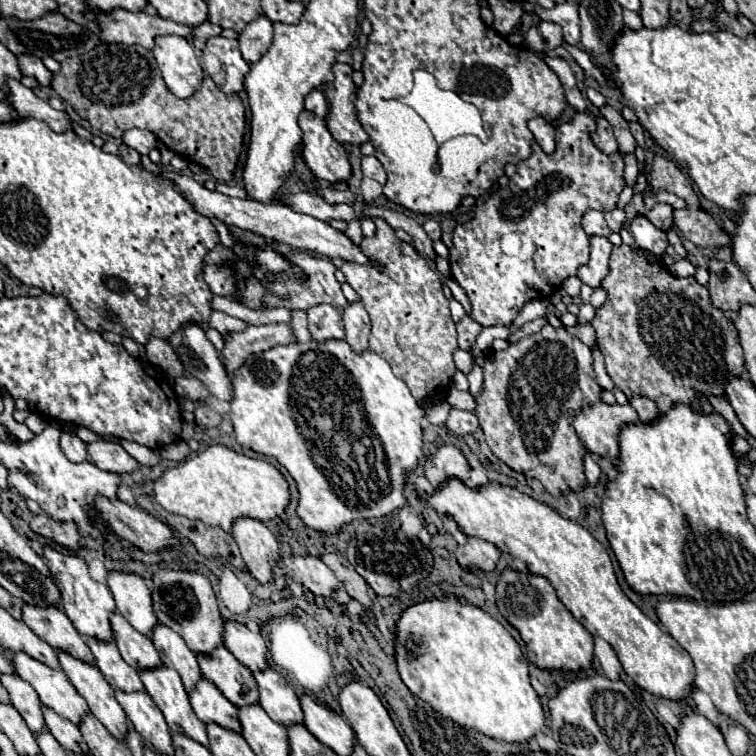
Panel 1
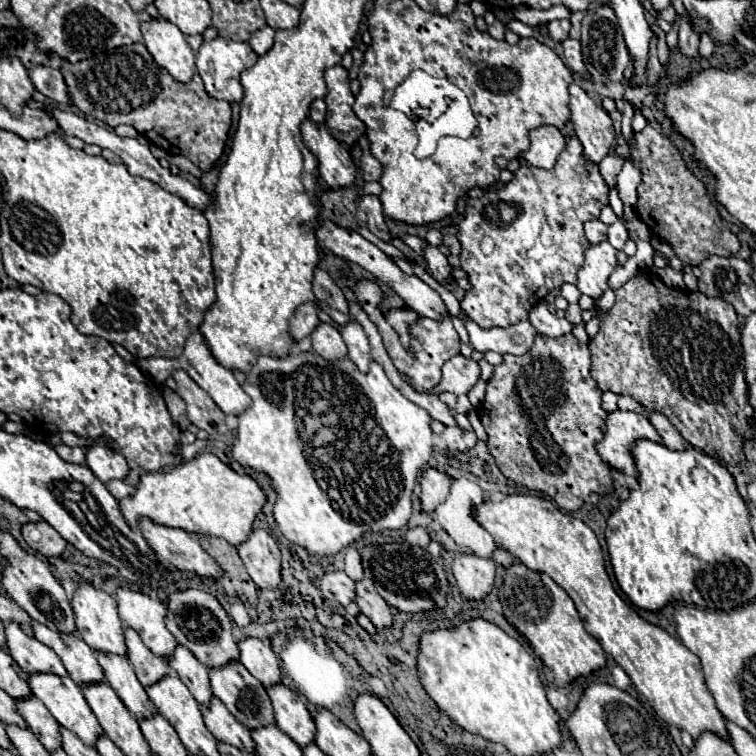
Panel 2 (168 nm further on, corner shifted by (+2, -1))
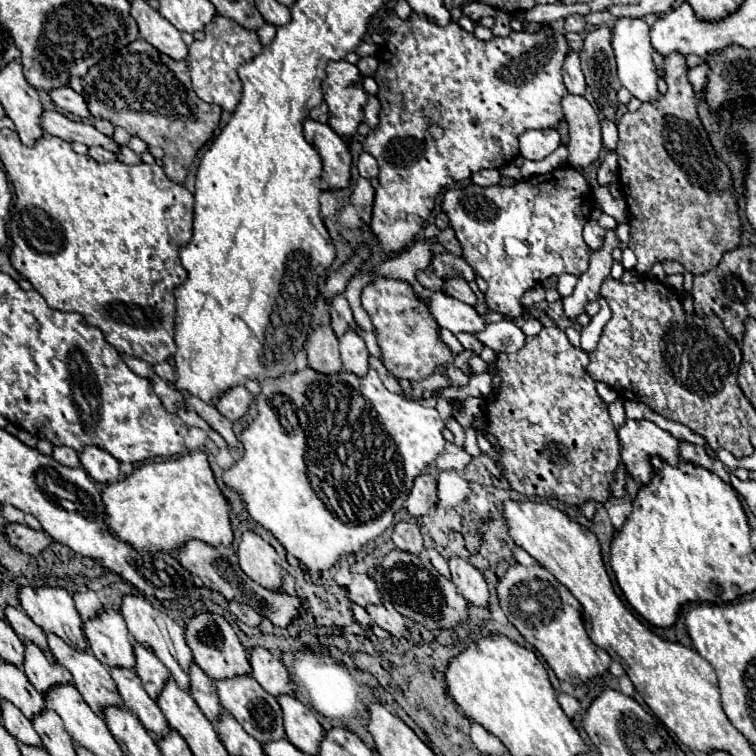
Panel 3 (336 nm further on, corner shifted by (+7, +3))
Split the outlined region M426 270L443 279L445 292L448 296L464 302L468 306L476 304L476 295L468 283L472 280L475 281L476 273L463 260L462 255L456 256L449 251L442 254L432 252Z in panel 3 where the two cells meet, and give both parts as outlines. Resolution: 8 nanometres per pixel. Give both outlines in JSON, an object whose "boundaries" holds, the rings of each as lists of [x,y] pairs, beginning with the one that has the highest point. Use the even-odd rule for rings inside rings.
{"boundaries":[[[[446,251],[442,254],[432,252],[429,258],[429,265],[426,268],[440,278],[450,279],[461,277],[468,282],[475,281],[476,273],[471,266],[463,260],[462,255],[456,256],[452,252]]],[[[461,277],[450,279],[443,278],[443,282],[445,282],[445,292],[448,296],[464,302],[465,304],[468,304],[468,306],[474,306],[476,304],[476,295],[473,293],[469,283],[467,283],[465,279],[461,279]]]]}

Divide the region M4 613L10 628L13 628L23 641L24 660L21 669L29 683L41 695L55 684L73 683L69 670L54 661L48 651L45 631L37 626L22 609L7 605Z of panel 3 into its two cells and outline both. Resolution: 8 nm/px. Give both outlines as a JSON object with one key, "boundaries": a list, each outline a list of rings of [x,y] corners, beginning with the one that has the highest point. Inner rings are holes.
{"boundaries":[[[[7,605],[4,608],[5,619],[10,624],[10,628],[19,635],[20,639],[29,640],[30,643],[35,644],[41,651],[46,653],[48,659],[53,660],[53,657],[48,651],[46,633],[40,626],[37,626],[27,613],[22,609],[14,608]]],[[[22,639],[24,646],[24,660],[21,666],[29,683],[41,695],[55,684],[73,683],[73,678],[65,666],[59,662],[48,659],[46,653],[41,651],[29,640]]]]}

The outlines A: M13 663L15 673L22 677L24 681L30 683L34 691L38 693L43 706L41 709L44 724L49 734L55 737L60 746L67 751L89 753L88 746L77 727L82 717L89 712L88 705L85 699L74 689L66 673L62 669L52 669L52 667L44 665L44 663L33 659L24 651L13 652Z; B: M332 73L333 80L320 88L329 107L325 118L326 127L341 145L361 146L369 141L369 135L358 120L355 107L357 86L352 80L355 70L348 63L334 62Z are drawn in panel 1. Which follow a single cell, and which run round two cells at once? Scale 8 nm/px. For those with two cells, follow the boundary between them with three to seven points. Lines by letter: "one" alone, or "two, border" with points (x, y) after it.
A: two, border (43, 706), (49, 706), (76, 726)
B: one

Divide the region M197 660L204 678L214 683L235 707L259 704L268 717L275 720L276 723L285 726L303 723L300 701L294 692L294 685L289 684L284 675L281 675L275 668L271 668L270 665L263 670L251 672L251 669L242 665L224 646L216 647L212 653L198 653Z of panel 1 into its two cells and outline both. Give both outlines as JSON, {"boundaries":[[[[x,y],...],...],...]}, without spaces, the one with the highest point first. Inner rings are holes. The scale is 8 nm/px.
{"boundaries":[[[[224,646],[216,647],[212,653],[197,654],[204,678],[214,683],[235,707],[258,704],[259,692],[251,669],[242,665]]],[[[269,665],[268,668],[263,670],[253,671],[252,676],[256,680],[259,692],[258,704],[266,711],[270,719],[285,726],[293,725],[293,723],[303,723],[299,697],[294,692],[294,685],[289,684],[284,675],[281,675],[281,673]]]]}

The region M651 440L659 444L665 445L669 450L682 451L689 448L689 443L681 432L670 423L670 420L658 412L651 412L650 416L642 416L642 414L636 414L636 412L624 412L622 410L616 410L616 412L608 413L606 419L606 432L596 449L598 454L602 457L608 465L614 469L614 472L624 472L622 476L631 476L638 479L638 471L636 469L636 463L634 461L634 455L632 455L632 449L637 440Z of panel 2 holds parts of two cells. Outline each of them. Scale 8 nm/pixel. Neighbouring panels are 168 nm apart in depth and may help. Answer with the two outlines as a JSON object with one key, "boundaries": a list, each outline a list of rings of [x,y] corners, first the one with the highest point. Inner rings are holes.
{"boundaries":[[[[616,412],[608,413],[606,419],[606,432],[596,449],[614,472],[624,472],[622,476],[631,476],[638,479],[638,471],[632,455],[632,449],[637,440],[651,440],[663,444],[658,430],[649,422],[649,418],[636,414],[636,412]]],[[[651,412],[648,416],[650,424],[658,430],[660,437],[663,439],[663,445],[669,450],[682,451],[683,449],[689,448],[689,443],[681,432],[670,423],[670,420],[658,412]]]]}

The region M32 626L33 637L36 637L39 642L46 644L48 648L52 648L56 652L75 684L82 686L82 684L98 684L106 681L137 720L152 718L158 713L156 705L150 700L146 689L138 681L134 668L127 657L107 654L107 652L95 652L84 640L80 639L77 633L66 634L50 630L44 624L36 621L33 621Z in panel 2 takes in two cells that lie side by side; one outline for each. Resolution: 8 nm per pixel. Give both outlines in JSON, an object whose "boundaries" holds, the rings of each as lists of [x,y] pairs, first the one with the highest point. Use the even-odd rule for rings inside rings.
{"boundaries":[[[[33,621],[33,637],[52,648],[61,658],[70,678],[78,686],[82,684],[98,684],[105,681],[104,671],[92,650],[77,633],[66,634],[50,630]]],[[[95,652],[95,654],[104,671],[105,681],[137,720],[152,718],[158,713],[156,705],[138,681],[127,657],[107,654],[107,652]]]]}

